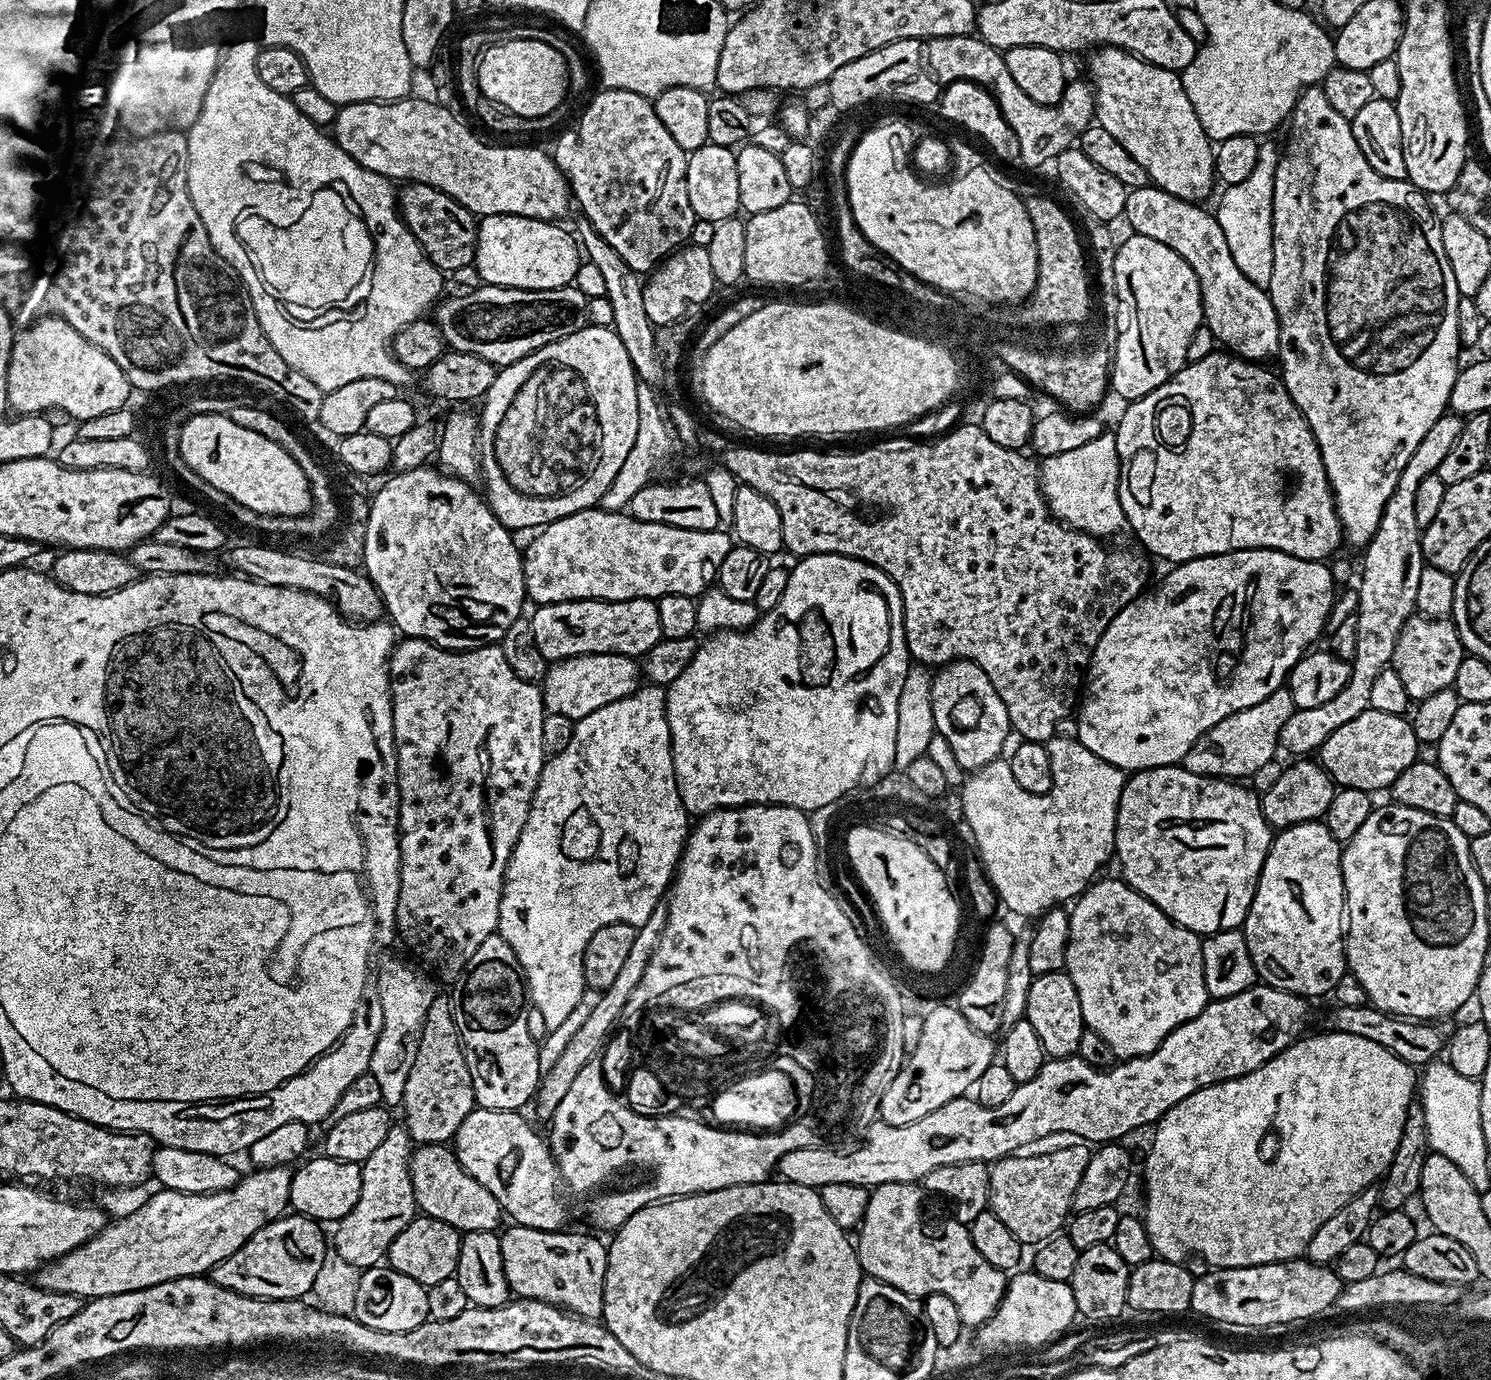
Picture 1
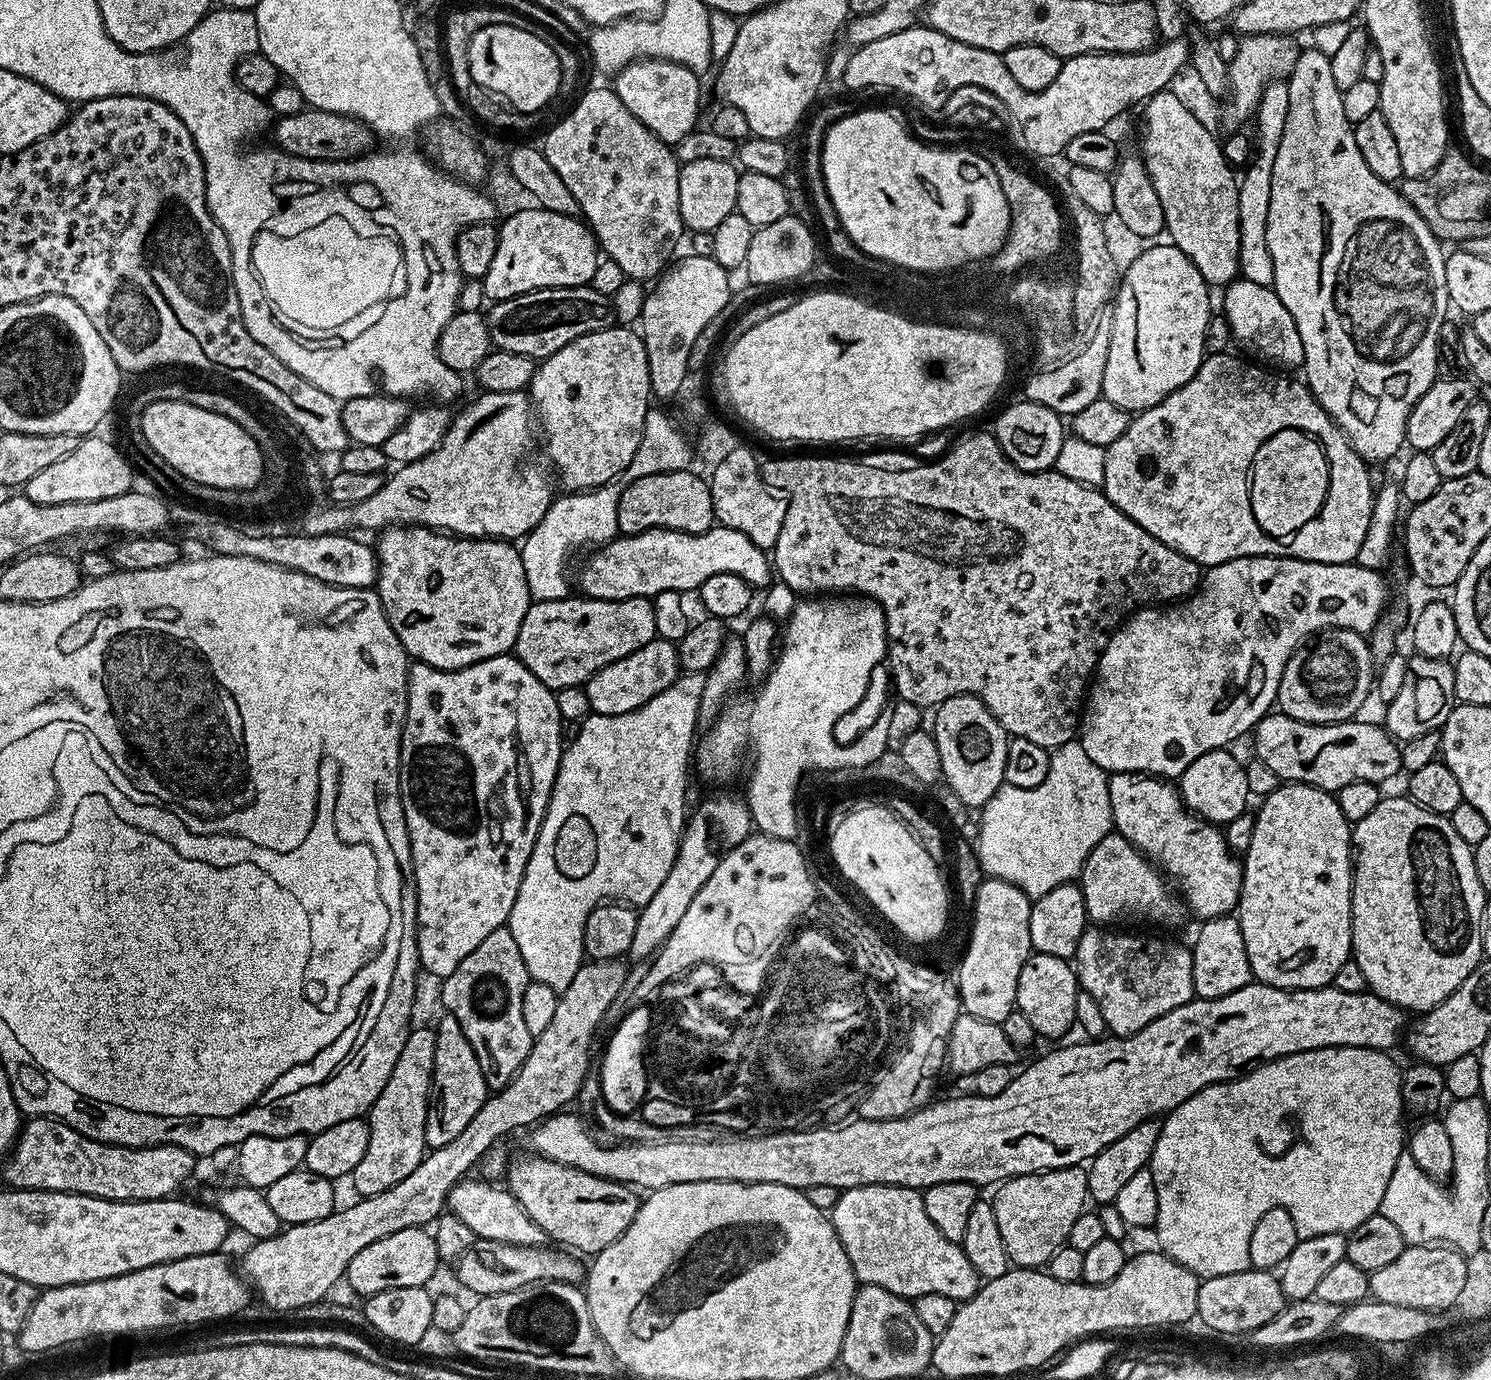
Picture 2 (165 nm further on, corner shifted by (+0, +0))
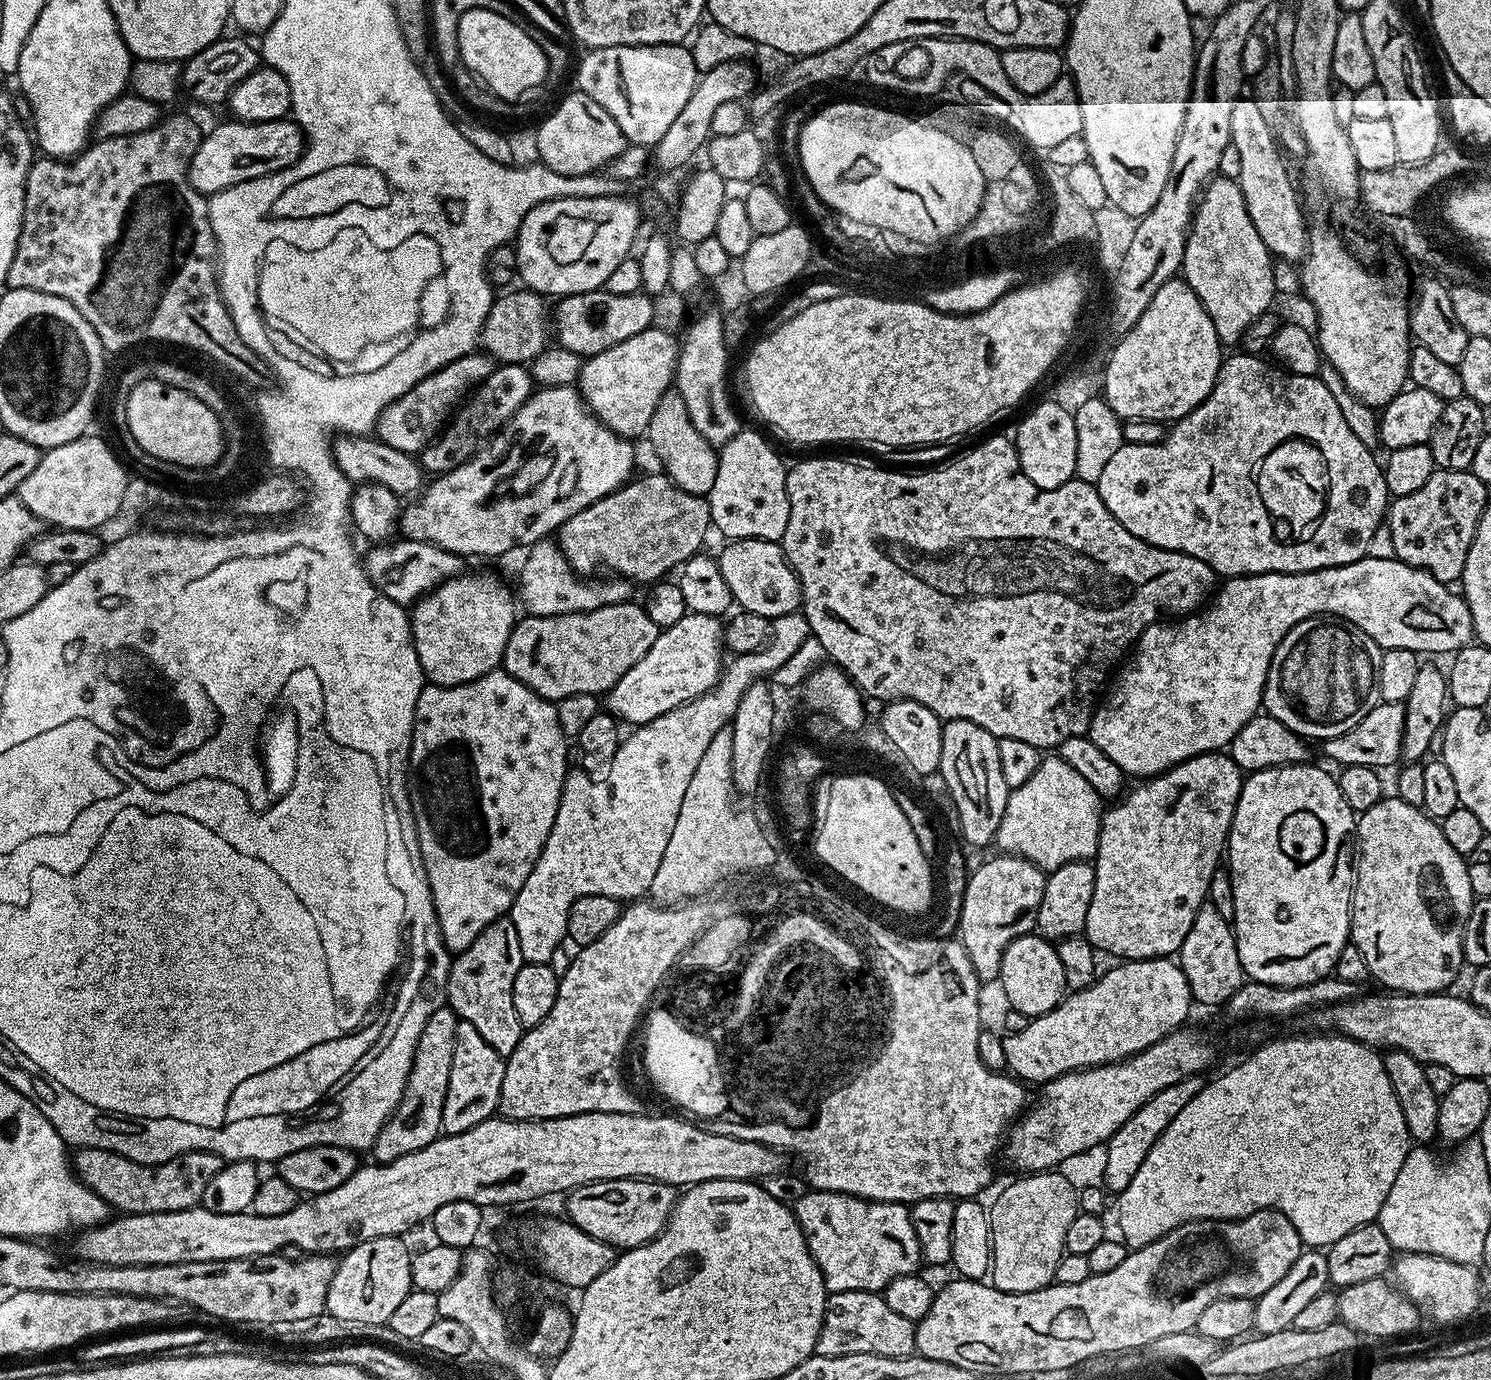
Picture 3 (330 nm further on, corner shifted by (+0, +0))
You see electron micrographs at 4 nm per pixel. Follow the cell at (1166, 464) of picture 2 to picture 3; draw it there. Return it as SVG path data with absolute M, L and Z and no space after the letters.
M1239 354L1240 356L1232 356L1223 361L1218 370L1218 378L1214 382L1214 390L1204 401L1197 406L1194 410L1190 410L1190 414L1186 414L1180 420L1175 421L1174 427L1176 428L1167 433L1164 440L1159 441L1152 445L1142 444L1127 444L1120 445L1118 454L1113 454L1107 464L1102 470L1102 478L1098 478L1096 488L1100 492L1102 502L1106 506L1106 510L1110 510L1110 514L1114 514L1114 518L1118 518L1118 522L1122 522L1122 526L1126 526L1126 530L1130 530L1130 534L1137 535L1138 538L1146 541L1146 543L1153 544L1154 547L1165 548L1168 551L1184 552L1186 555L1192 555L1194 558L1201 559L1206 562L1207 566L1213 568L1217 577L1231 578L1233 576L1257 576L1258 574L1266 574L1267 572L1313 572L1314 570L1322 570L1323 568L1337 568L1343 564L1353 564L1359 560L1363 560L1367 556L1367 546L1370 543L1370 538L1374 535L1374 530L1385 523L1390 497L1388 494L1388 487L1384 481L1384 470L1381 461L1375 460L1374 452L1367 449L1366 446L1358 440L1357 435L1350 430L1346 424L1338 404L1335 402L1334 397L1330 394L1329 390L1323 382L1316 376L1299 376L1293 372L1285 370L1283 367L1275 366L1271 368L1270 365L1264 361L1259 355Z

